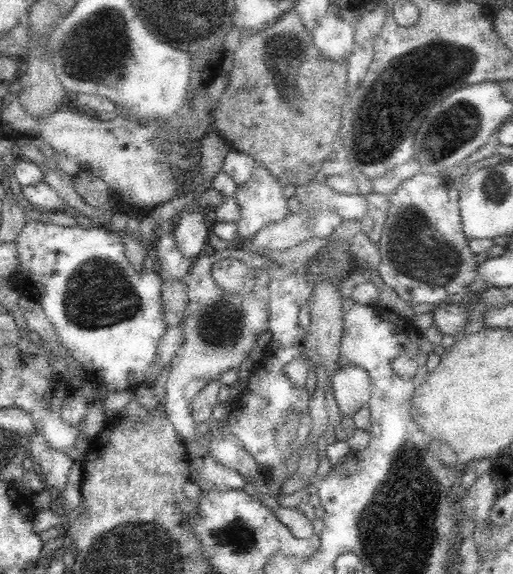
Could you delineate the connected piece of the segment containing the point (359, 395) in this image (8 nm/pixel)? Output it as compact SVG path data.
M351 363L338 367L332 377L332 389L342 417L353 417L361 406L368 404L370 387L371 379L364 368Z

